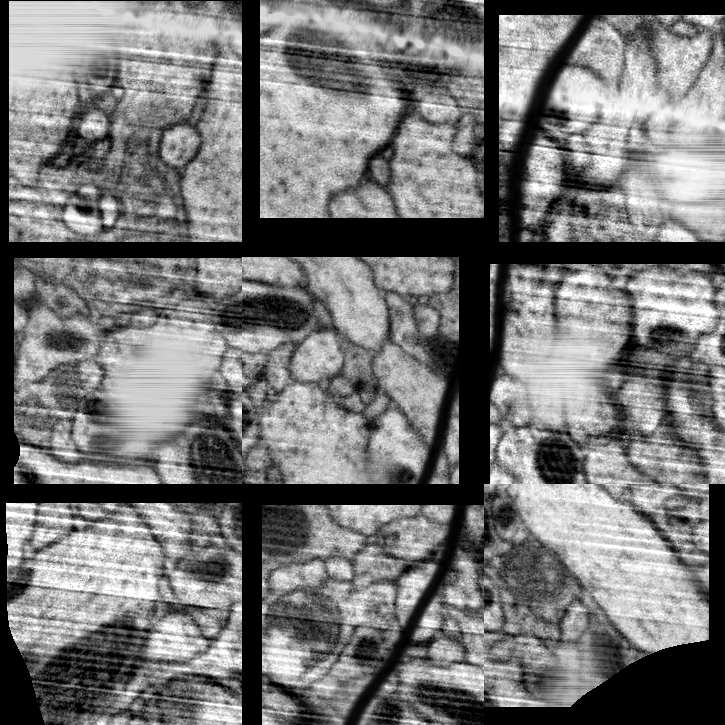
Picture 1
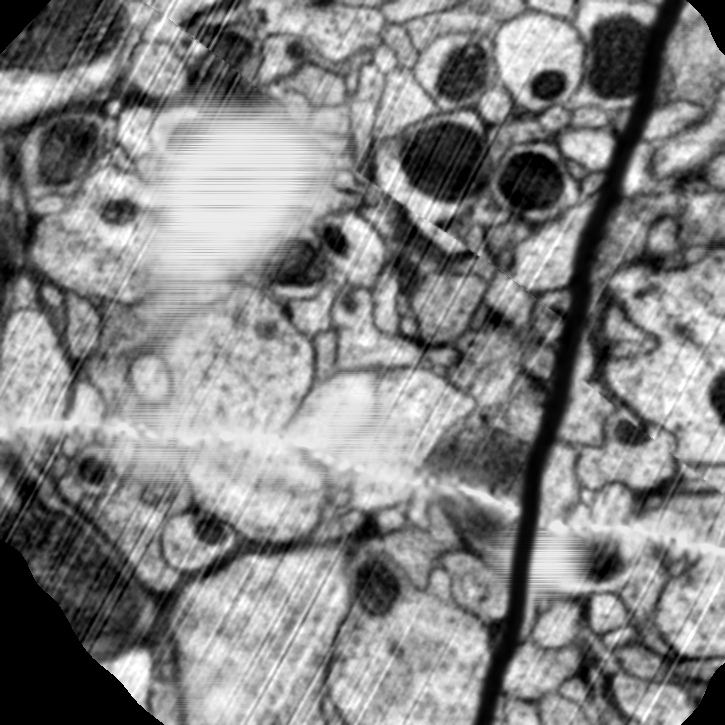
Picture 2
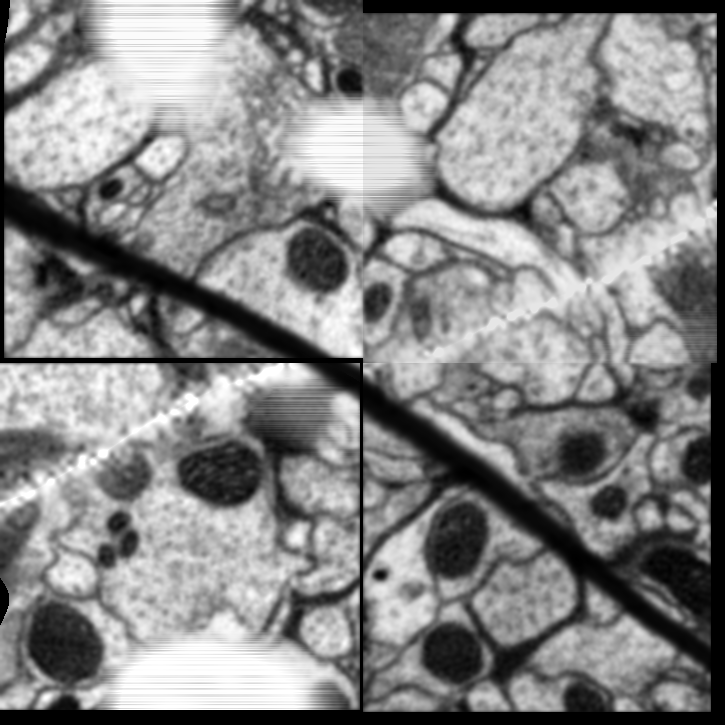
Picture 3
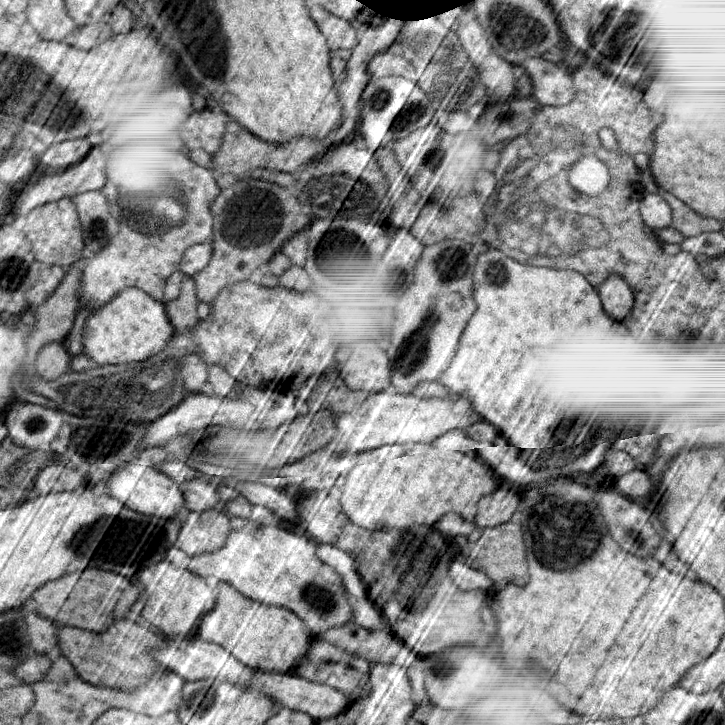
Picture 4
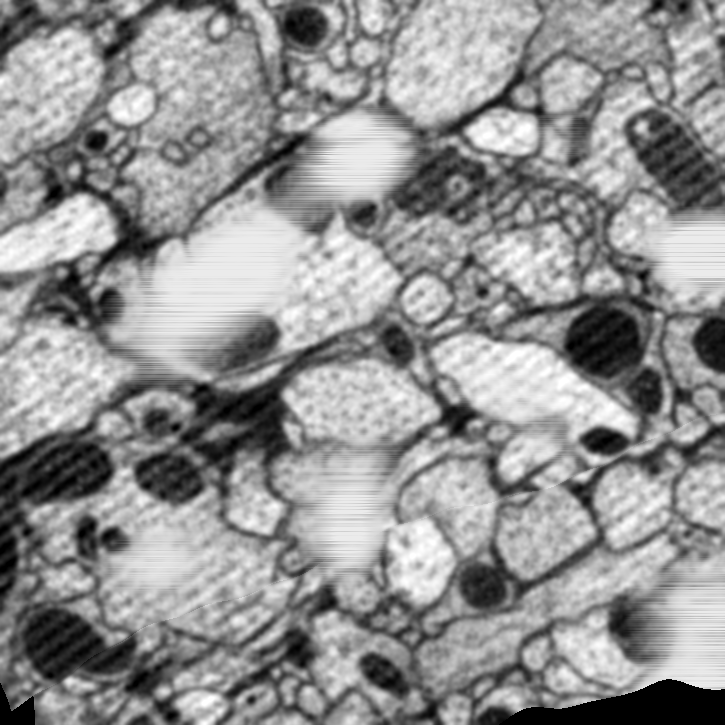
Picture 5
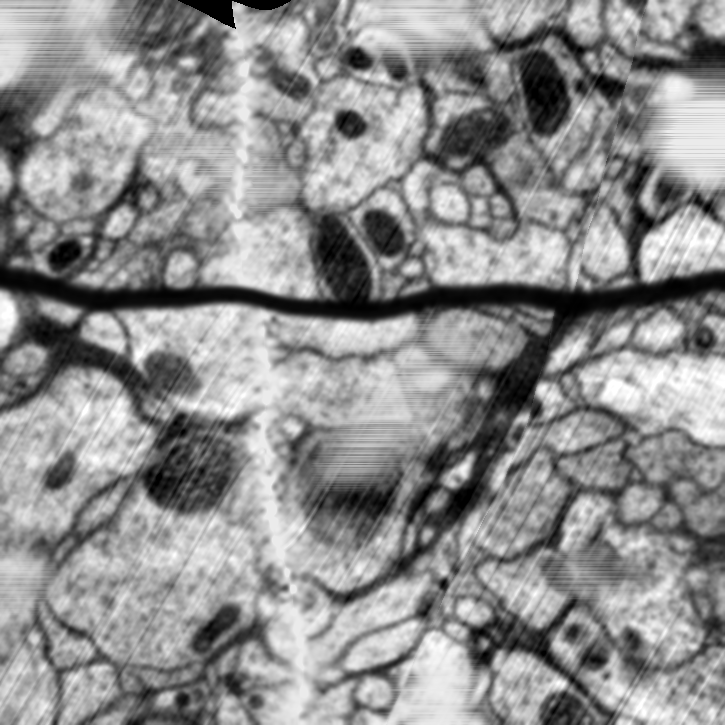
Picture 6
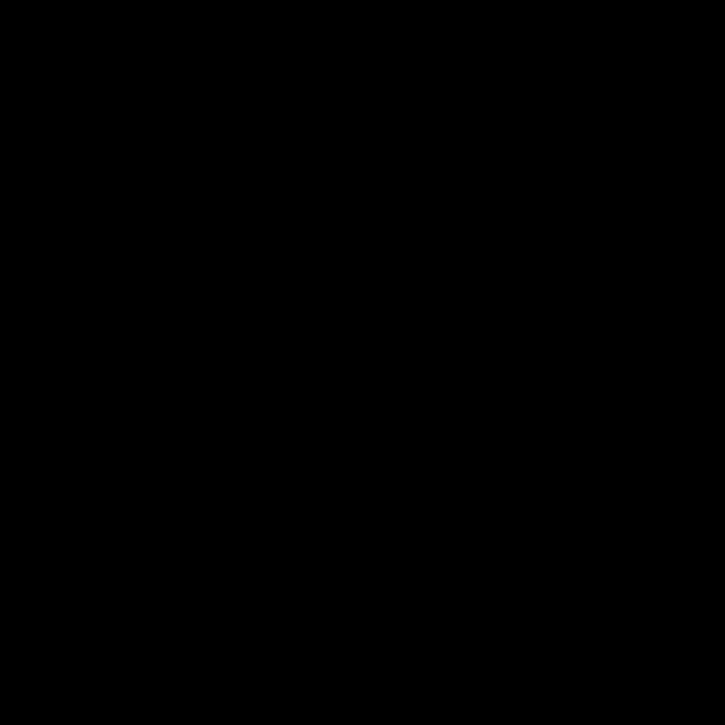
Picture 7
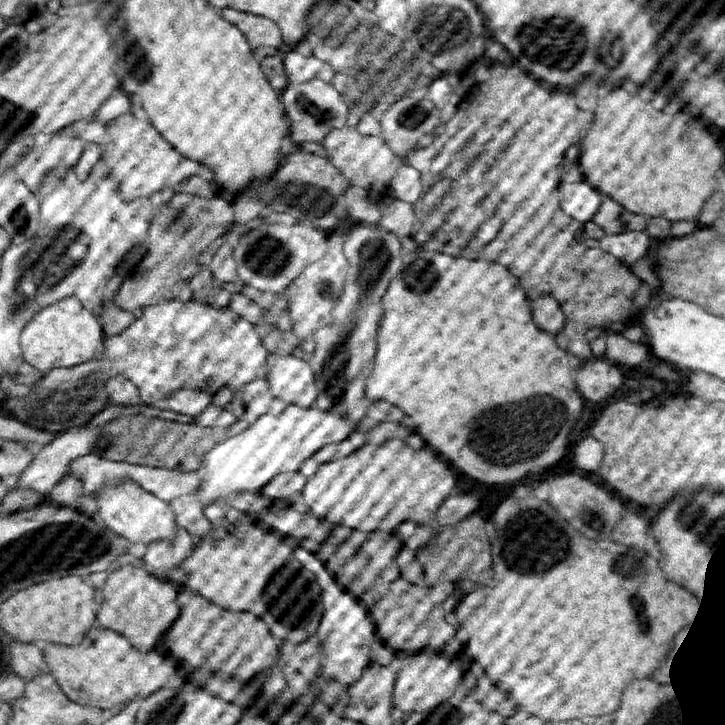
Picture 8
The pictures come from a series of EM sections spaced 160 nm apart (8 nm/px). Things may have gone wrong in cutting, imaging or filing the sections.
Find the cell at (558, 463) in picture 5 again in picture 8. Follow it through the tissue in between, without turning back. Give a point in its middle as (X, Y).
(161, 556)

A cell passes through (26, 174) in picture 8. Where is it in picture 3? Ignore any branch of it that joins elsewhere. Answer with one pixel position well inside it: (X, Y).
(683, 208)

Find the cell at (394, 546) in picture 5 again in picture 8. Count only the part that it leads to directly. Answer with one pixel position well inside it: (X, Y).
(344, 633)

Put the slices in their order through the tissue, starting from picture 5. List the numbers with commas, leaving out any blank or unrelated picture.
5, 3, 8, 4, 1, 6, 2

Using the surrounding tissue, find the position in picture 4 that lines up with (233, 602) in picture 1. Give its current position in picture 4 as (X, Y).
(191, 160)

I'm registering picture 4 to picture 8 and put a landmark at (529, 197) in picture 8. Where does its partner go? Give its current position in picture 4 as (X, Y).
(604, 201)

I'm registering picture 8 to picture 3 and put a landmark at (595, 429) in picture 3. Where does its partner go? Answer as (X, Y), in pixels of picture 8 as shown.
(113, 432)

